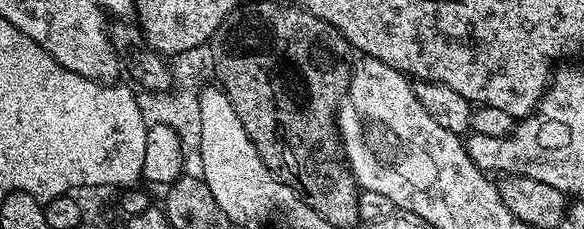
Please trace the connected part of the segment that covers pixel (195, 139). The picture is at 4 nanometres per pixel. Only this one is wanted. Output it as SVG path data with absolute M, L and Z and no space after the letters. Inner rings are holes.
M198 46L187 52L172 55L171 58L171 83L170 90L153 92L152 90L140 91L136 98L142 119L148 127L153 125L165 125L173 128L181 142L183 156L183 172L193 179L203 180L205 167L202 165L200 154L201 140L201 110L199 102L199 74L205 70L205 65L210 63L210 51Z

